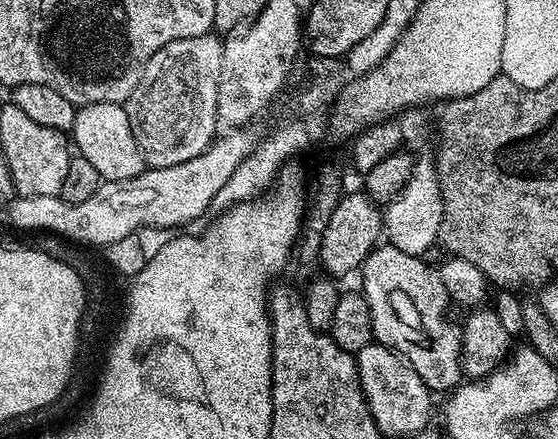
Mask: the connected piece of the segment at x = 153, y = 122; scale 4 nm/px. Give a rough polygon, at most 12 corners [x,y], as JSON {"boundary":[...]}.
{"boundary":[[223,40],[168,41],[126,98],[147,168],[220,127]]}

